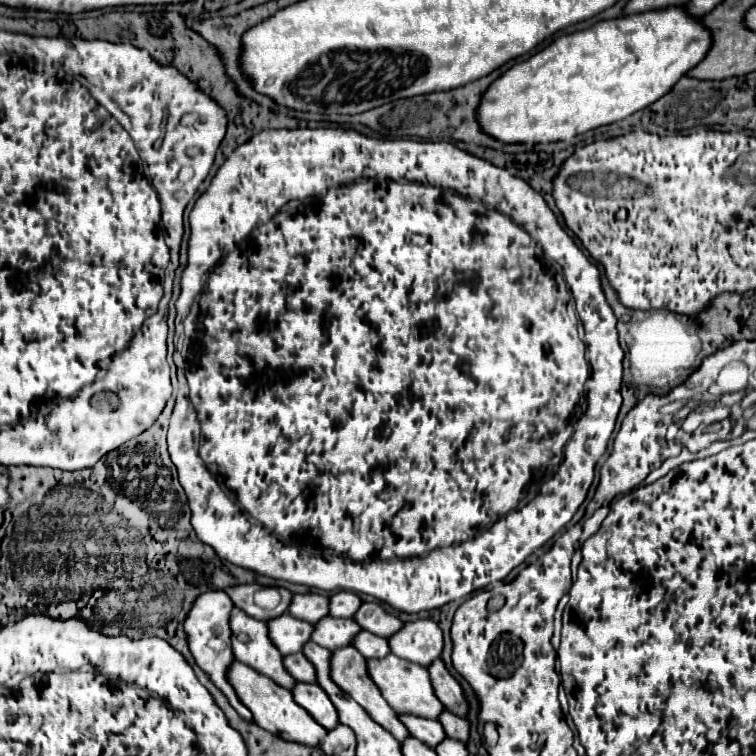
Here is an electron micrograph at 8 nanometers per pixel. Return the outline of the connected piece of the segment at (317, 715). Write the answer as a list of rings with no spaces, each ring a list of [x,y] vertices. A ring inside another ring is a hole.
[[[298,682],[292,688],[292,696],[294,702],[302,706],[326,730],[338,726],[338,714],[334,714],[334,706],[330,704],[330,698],[326,696],[326,692],[322,692],[318,684]]]

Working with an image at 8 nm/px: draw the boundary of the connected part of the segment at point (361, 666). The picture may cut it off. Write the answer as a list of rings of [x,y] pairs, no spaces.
[[[346,646],[346,648],[338,648],[338,650],[332,652],[332,656],[330,656],[330,678],[332,678],[350,698],[354,698],[354,700],[358,702],[358,704],[366,710],[366,714],[368,714],[376,724],[380,724],[384,730],[388,730],[398,742],[402,742],[404,738],[408,738],[406,726],[398,720],[398,714],[386,704],[386,700],[382,698],[382,694],[376,690],[376,684],[370,680],[368,672],[366,672],[366,660],[364,660],[364,656],[362,656],[356,648]]]

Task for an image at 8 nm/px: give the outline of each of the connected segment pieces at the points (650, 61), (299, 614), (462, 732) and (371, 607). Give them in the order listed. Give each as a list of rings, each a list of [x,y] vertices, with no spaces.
[[[684,8],[652,10],[616,20],[602,20],[592,28],[564,34],[536,52],[524,62],[514,64],[498,80],[486,88],[480,98],[476,118],[488,136],[502,144],[540,144],[570,140],[598,126],[618,122],[662,98],[710,48],[710,36],[702,32],[702,24],[686,14]]]
[[[294,594],[288,612],[294,618],[306,620],[310,624],[316,624],[320,618],[328,614],[328,598],[322,594]]]
[[[444,710],[440,716],[438,716],[438,722],[442,724],[446,736],[454,738],[454,740],[460,740],[460,742],[468,742],[468,722],[448,710]]]
[[[364,602],[354,614],[354,620],[360,624],[362,630],[368,630],[382,638],[392,636],[394,632],[398,632],[398,628],[402,628],[402,620],[382,610],[382,606],[376,602]]]

